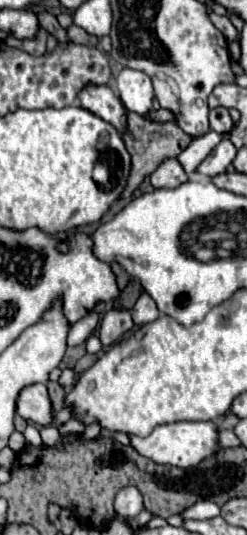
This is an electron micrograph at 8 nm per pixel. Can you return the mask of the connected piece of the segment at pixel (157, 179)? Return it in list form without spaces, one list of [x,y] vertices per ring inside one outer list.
[[[168,158],[150,174],[150,182],[154,188],[176,188],[186,180],[188,180],[188,174],[184,172],[182,164],[176,158]]]

